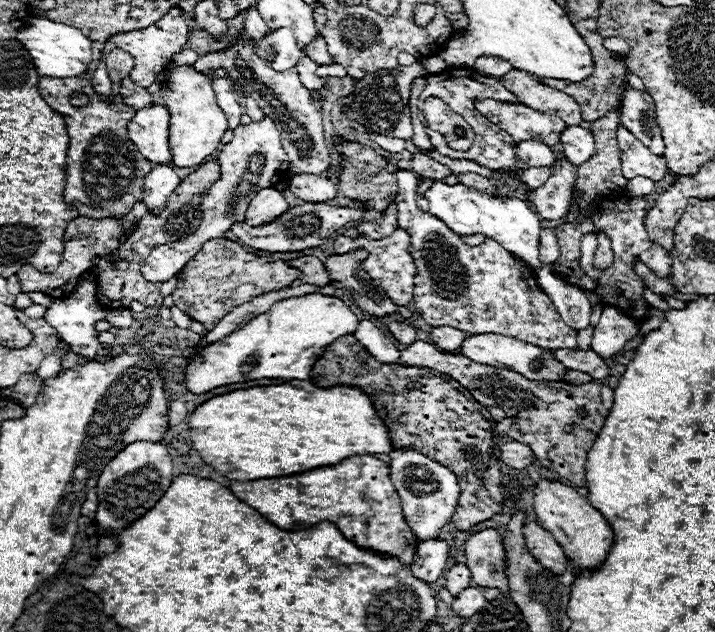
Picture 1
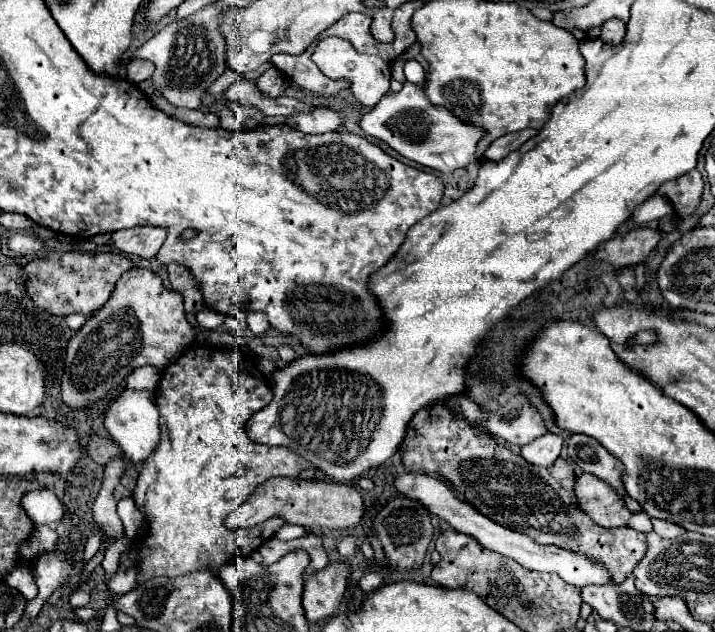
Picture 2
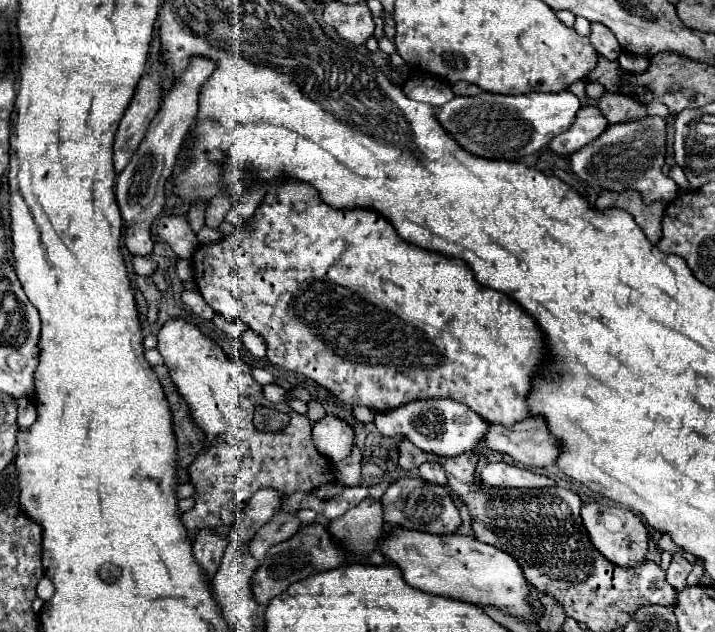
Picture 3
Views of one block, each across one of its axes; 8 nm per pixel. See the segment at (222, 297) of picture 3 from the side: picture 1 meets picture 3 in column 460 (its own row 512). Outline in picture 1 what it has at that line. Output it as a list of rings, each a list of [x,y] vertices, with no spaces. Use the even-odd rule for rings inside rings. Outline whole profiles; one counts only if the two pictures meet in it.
[[[370,454],[350,456],[334,466],[320,466],[292,476],[232,482],[230,490],[246,504],[262,512],[278,528],[294,532],[310,528],[322,520],[330,520],[348,540],[360,544],[362,548],[398,556],[402,564],[410,564],[414,558],[418,538],[402,514],[400,496],[390,480],[390,466]]]

